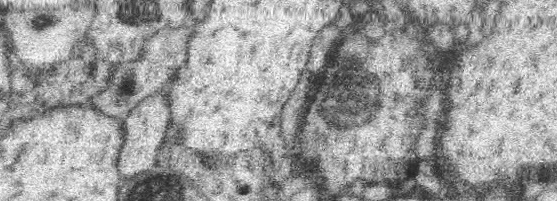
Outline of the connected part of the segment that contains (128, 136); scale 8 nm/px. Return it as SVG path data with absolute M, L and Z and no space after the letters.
M163 92L146 97L142 102L131 106L128 116L121 121L123 132L123 143L117 152L116 168L118 174L131 176L142 171L150 170L155 156L158 153L158 146L161 145L163 130L169 121L168 97Z

